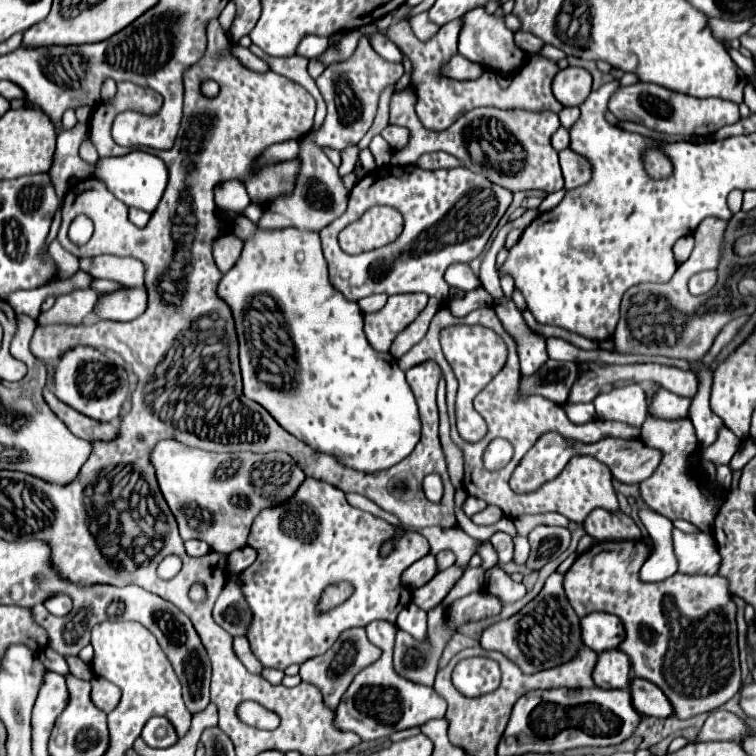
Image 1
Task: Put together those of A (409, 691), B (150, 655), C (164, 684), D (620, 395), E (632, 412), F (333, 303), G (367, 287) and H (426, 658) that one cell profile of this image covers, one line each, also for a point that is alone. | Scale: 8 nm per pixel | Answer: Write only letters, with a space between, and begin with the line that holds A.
A
B C
D E
F
G
H

